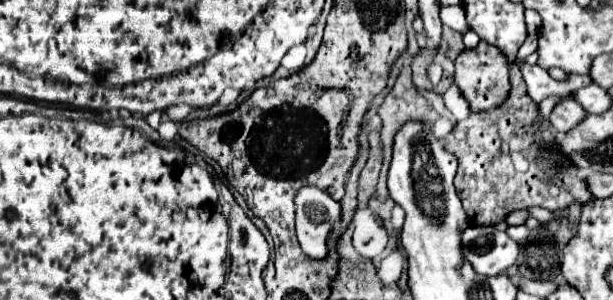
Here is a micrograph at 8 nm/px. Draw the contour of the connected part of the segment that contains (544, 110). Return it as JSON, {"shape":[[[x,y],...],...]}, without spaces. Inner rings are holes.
{"shape":[[[569,93],[565,96],[549,96],[547,99],[542,101],[539,106],[539,114],[545,119],[549,119],[551,111],[554,109],[555,105],[561,101],[561,99],[573,99],[573,93]]]}

